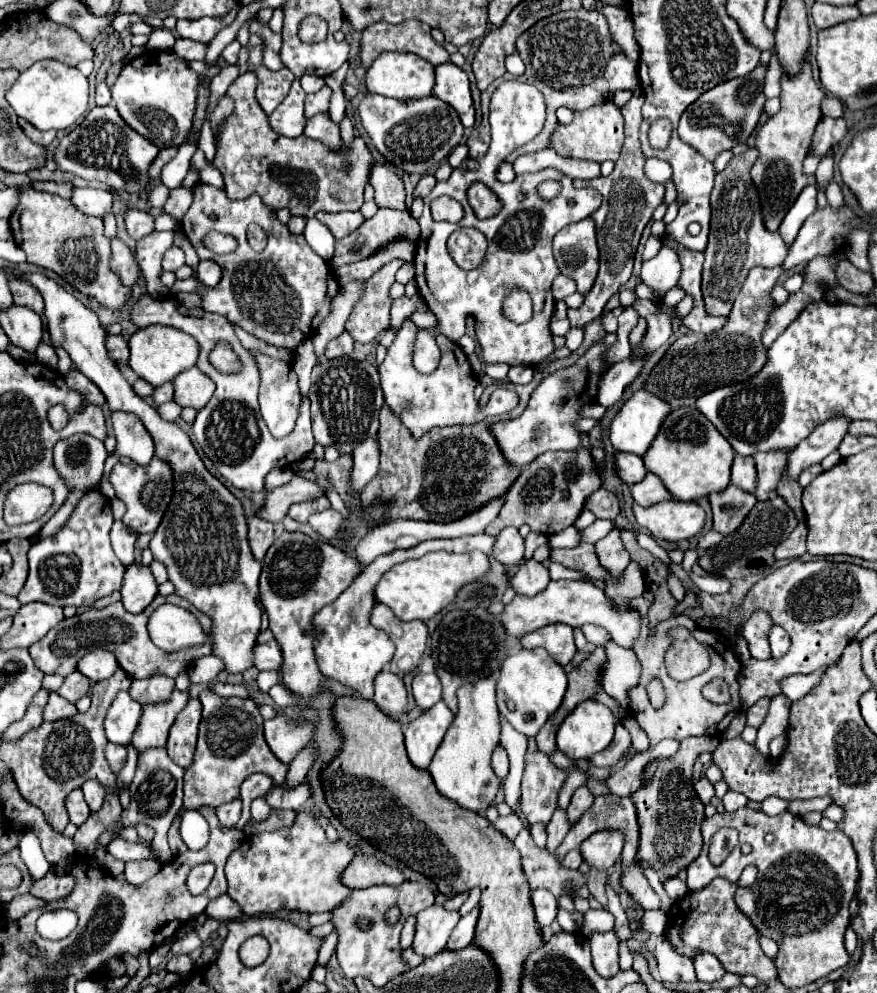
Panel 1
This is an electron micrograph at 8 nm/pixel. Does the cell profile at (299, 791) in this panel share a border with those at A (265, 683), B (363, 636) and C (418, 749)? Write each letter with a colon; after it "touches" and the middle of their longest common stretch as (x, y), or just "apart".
A: apart
B: apart
C: apart

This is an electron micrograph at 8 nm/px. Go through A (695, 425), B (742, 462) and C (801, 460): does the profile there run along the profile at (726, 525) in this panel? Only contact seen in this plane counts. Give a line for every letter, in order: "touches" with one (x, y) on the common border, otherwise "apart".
A: touches (720, 490)
B: touches (740, 488)
C: apart

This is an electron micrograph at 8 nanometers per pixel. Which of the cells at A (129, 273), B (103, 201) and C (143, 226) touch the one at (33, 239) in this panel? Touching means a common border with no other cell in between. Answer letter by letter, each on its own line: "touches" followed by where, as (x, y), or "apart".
A: touches (113, 269)
B: touches (84, 212)
C: apart

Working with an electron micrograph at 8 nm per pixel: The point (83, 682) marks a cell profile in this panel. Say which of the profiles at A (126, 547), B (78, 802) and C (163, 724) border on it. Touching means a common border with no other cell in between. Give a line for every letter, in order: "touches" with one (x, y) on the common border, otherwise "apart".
A: apart
B: apart
C: apart

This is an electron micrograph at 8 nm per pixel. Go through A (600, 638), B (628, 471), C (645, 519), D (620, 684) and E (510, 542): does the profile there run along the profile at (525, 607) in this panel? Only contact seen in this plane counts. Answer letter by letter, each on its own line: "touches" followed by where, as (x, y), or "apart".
A: touches (599, 626)
B: apart
C: apart
D: touches (620, 644)
E: apart

